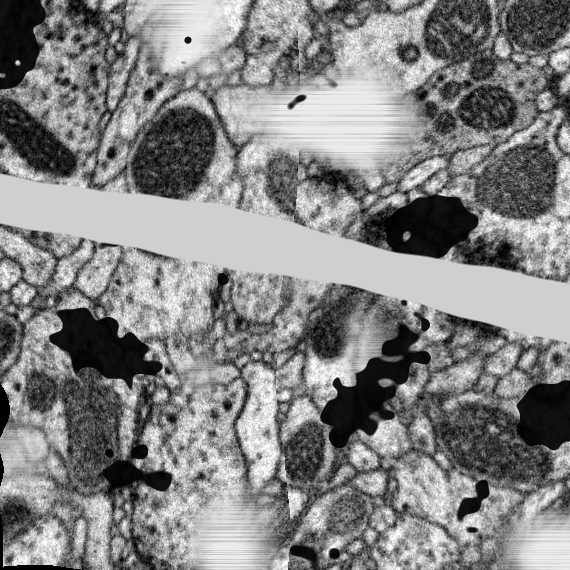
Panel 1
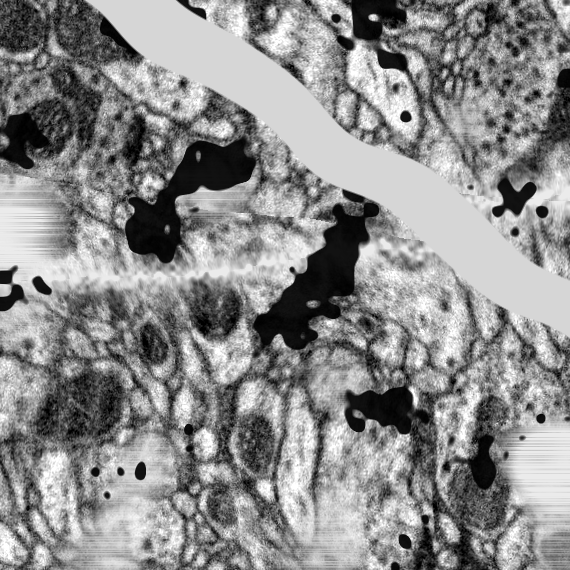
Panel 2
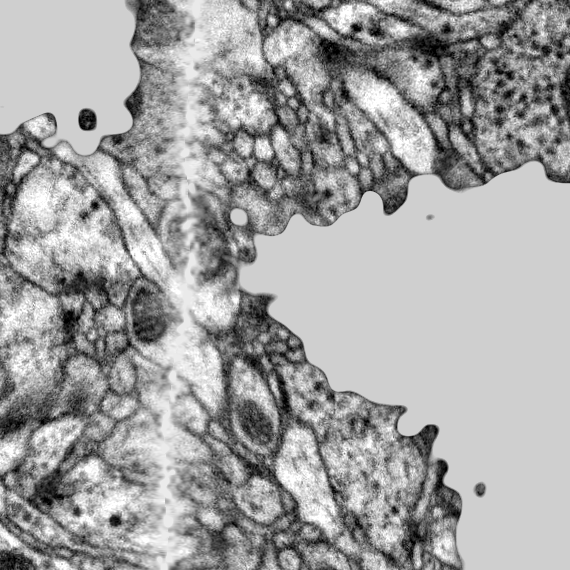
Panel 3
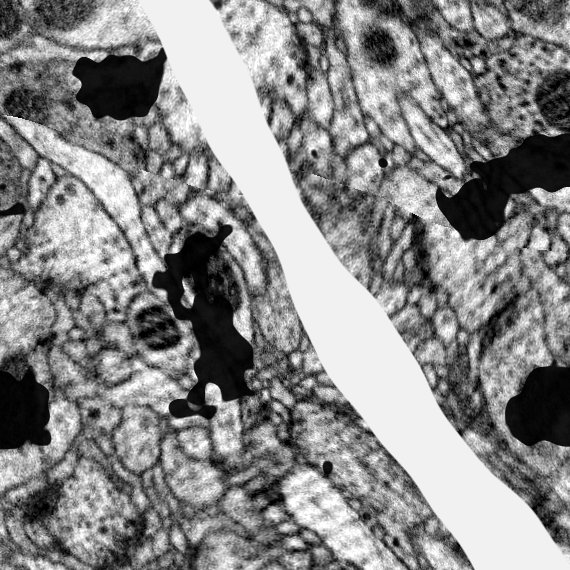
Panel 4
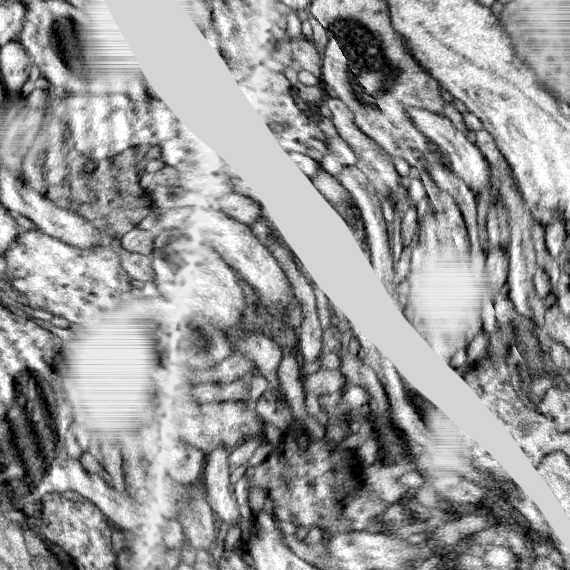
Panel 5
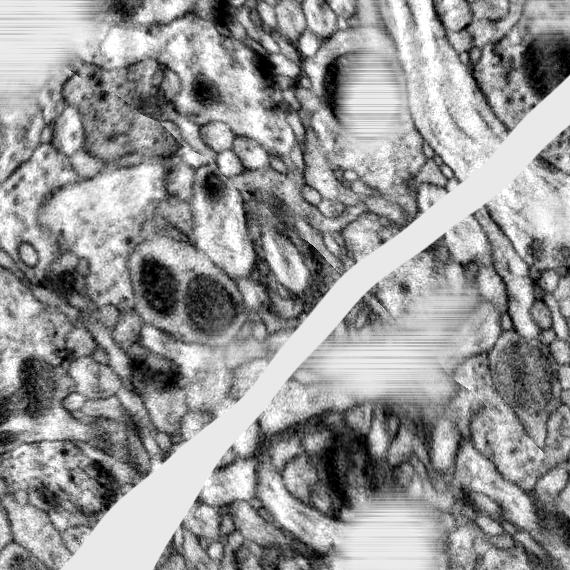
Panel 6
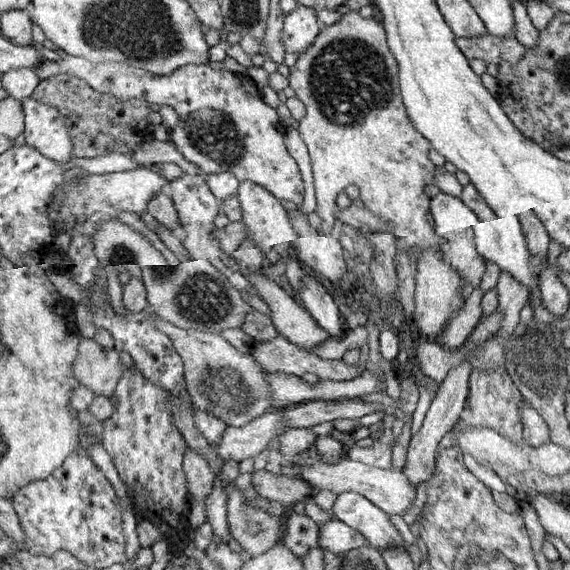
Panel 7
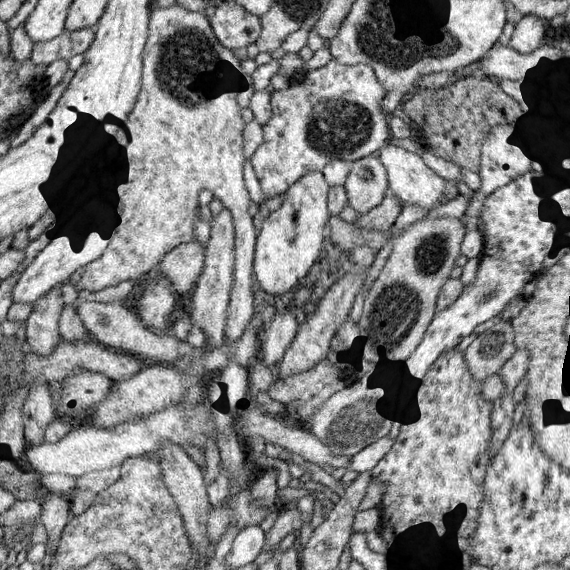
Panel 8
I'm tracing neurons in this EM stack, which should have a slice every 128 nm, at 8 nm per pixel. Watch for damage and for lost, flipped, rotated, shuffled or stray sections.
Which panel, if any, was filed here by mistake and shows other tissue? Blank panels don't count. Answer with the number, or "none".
none

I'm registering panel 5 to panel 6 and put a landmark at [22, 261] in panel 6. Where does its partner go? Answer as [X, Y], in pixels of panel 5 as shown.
[11, 297]

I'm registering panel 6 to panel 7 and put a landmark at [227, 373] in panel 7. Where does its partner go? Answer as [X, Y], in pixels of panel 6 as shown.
[225, 386]

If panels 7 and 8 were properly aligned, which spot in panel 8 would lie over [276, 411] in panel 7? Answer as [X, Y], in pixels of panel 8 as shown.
[319, 437]

